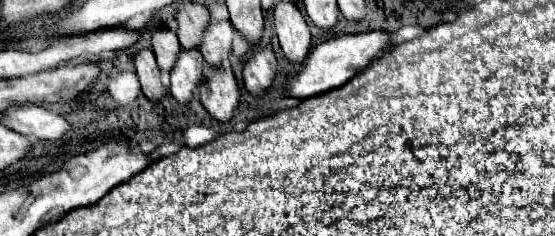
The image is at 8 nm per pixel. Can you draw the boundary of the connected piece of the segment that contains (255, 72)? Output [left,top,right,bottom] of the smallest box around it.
[244,48,276,96]

